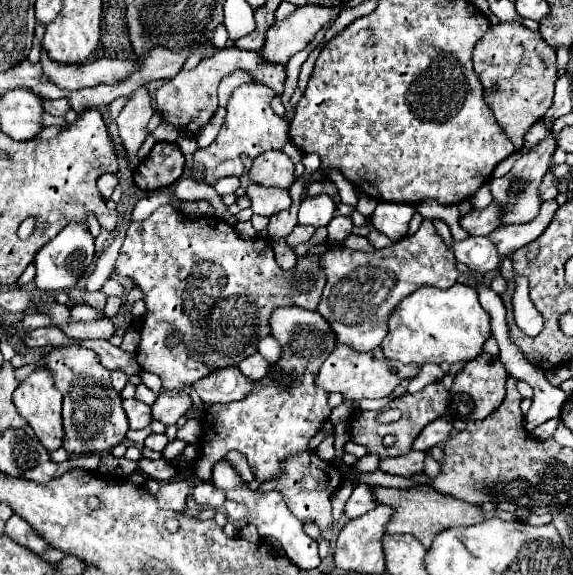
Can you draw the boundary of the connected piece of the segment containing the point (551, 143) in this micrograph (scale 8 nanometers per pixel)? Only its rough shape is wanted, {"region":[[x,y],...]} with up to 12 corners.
{"region":[[547,135],[507,175],[489,181],[501,225],[529,223],[555,139]]}

